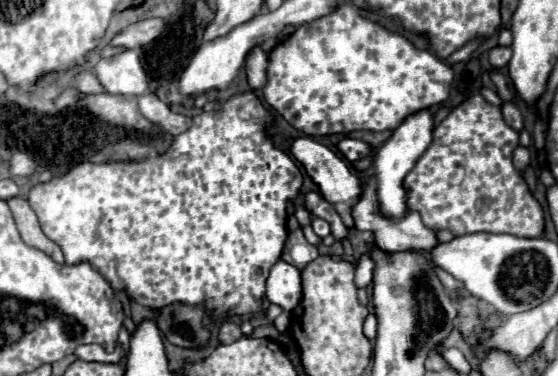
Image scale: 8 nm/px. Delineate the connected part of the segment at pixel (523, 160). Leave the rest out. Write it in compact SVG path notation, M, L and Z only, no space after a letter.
M518 146L518 148L514 150L514 154L512 154L512 160L514 160L514 166L518 168L518 172L524 172L524 168L526 168L528 162L530 162L530 152L528 152L528 148Z

